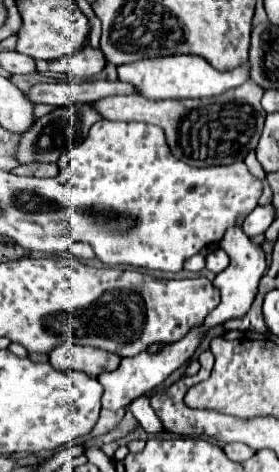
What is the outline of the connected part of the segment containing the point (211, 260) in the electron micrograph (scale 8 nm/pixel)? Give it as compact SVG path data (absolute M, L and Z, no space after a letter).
M217 248L217 250L211 250L209 256L207 256L207 268L215 274L219 274L221 270L225 270L229 266L229 256L225 250Z

